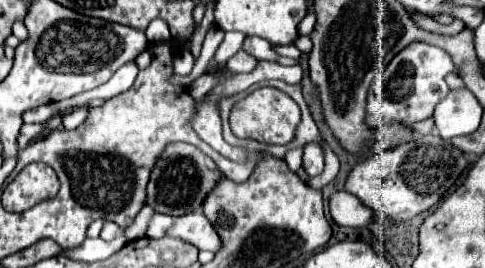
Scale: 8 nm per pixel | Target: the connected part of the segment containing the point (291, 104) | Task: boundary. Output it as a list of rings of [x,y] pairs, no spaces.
[[[273,87],[257,89],[257,91],[249,93],[245,99],[237,101],[237,105],[233,105],[231,117],[229,117],[231,131],[237,137],[255,139],[255,141],[261,141],[267,145],[285,145],[285,143],[293,141],[299,121],[301,121],[301,113],[299,113],[297,103]]]

